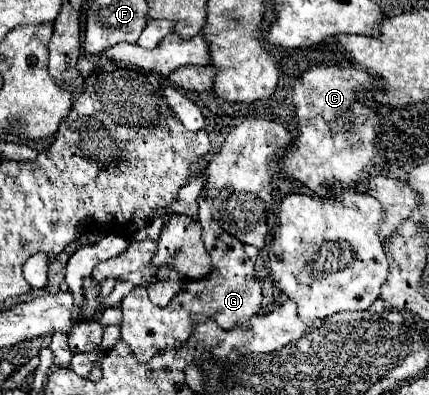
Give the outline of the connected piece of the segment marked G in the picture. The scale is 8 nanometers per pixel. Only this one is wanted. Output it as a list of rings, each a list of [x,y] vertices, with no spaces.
[[[205,188],[199,196],[199,222],[203,226],[203,242],[211,256],[215,270],[203,280],[189,280],[181,292],[163,308],[151,304],[146,288],[139,286],[121,300],[123,320],[121,320],[121,340],[129,344],[129,348],[137,354],[141,362],[149,362],[151,356],[161,348],[177,348],[181,346],[193,326],[213,318],[221,328],[231,330],[237,324],[245,324],[257,310],[261,308],[261,286],[255,276],[255,268],[251,258],[245,254],[243,244],[225,234],[221,224],[213,218],[213,200],[217,198],[217,190]]]

